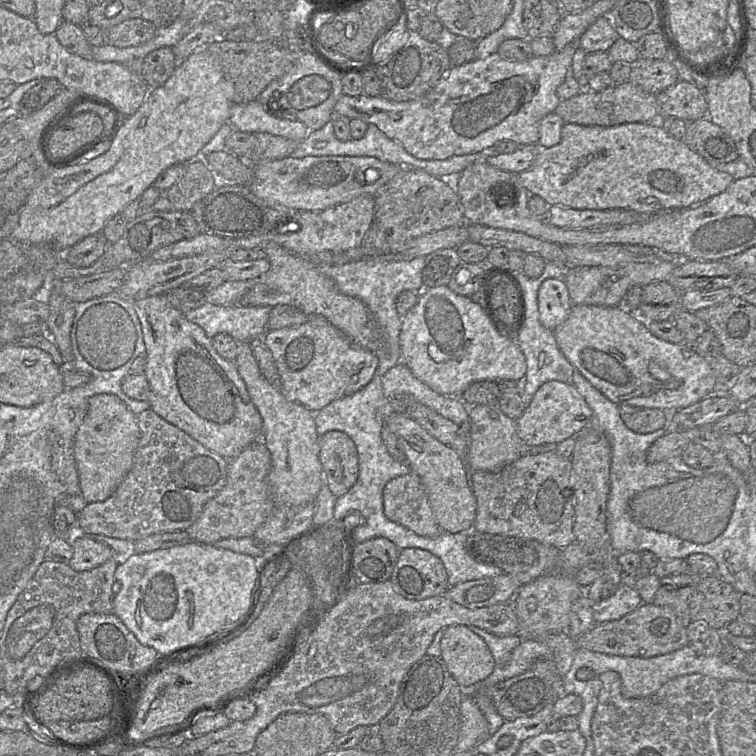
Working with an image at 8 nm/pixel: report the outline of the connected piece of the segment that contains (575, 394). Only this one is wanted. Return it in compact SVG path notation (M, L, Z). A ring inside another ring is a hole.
M551 380L538 389L516 424L518 434L526 445L558 444L589 427L592 416L592 409L573 383Z

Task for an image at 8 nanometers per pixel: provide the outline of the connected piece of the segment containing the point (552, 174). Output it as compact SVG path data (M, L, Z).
M657 119L655 122L630 122L615 126L585 126L577 123L565 123L561 130L560 142L552 147L539 147L538 153L530 168L518 173L520 182L532 195L542 197L550 206L566 205L573 209L630 209L637 212L658 213L665 212L671 209L689 208L701 204L711 197L724 192L729 185L734 181L734 178L723 171L717 170L704 157L692 150L687 144L674 138L662 126L662 119Z

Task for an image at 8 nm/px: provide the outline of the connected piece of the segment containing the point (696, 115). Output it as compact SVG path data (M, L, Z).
M679 80L656 94L659 117L678 117L694 121L707 117L705 93L692 82Z

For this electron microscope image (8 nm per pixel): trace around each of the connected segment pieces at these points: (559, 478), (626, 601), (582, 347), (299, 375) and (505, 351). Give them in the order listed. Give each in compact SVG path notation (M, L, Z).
M555 451L521 456L498 471L475 470L472 473L472 487L477 500L475 531L536 540L560 549L576 542L573 532L575 509L571 459L563 458Z
M624 581L608 598L593 603L592 612L595 624L623 618L642 603L642 598L630 581Z
M573 305L571 312L566 321L554 330L554 336L558 347L571 362L576 370L578 370L597 390L603 393L610 401L616 404L628 404L642 408L658 408L667 413L686 408L700 400L706 398L713 392L715 385L715 375L712 371L711 361L698 353L696 353L686 343L675 344L654 336L645 321L639 314L629 313L618 306L597 306L597 305Z
M323 317L298 326L267 331L262 340L273 355L281 377L281 391L286 399L300 403L312 412L359 391L373 379L378 367L378 358L373 352L354 344Z
M447 285L421 291L416 305L402 317L399 344L400 363L404 363L418 380L444 396L460 396L473 382L519 381L527 371L525 355L512 332L499 329L478 303L468 296L456 294Z

